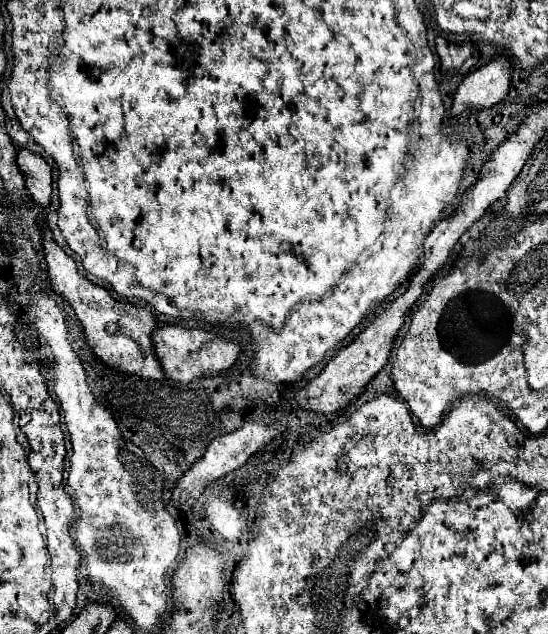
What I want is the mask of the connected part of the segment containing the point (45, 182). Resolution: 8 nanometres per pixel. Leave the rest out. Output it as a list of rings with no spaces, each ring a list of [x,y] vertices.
[[[20,149],[16,155],[16,163],[20,173],[26,179],[26,189],[30,197],[42,205],[50,205],[50,193],[52,193],[52,169],[50,165],[36,153],[28,149]]]

